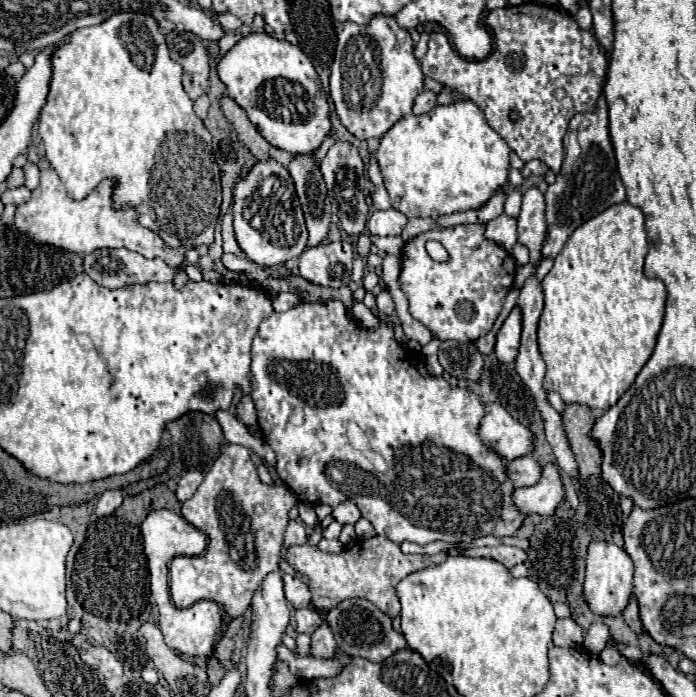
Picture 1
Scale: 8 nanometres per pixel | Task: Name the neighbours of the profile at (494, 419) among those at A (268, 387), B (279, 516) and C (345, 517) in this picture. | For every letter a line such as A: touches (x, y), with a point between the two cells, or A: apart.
A: touches (483, 442)
B: apart
C: apart

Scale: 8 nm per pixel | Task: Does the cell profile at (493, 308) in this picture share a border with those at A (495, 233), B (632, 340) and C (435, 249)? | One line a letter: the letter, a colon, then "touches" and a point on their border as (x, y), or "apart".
A: touches (495, 240)
B: apart
C: touches (443, 248)

